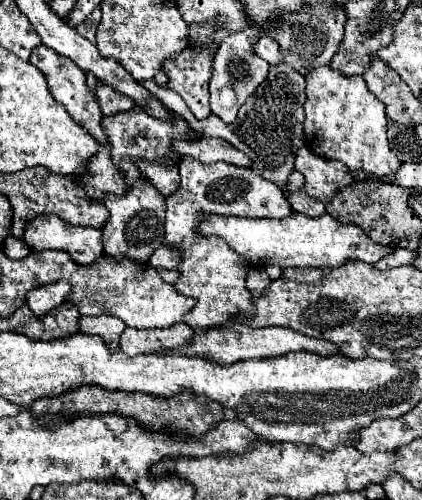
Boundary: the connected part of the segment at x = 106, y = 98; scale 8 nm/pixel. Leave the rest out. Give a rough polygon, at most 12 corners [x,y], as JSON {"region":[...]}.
{"region":[[109,86],[95,90],[105,116],[131,110],[133,102]]}

